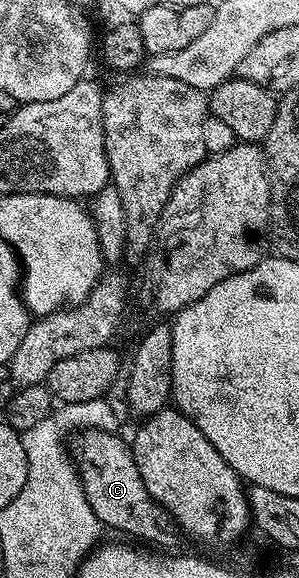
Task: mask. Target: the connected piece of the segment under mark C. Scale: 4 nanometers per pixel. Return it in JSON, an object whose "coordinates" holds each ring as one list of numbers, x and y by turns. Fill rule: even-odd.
{"coordinates":[[87,430,80,435,77,442,77,454,75,450,75,465,77,473,81,475,83,492,91,504,91,512,101,521,102,527,113,530,122,530,133,538,142,538,142,543,153,548,173,548,179,535,177,521,172,518,168,510,165,510,147,492,143,484,143,476,139,476,139,468,135,464,133,447,128,441,120,438,120,433,108,430]]}

